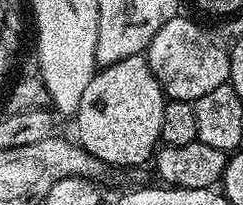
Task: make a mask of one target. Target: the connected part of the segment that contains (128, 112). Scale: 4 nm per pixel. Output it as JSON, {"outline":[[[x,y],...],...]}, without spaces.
{"outline":[[[141,55],[122,59],[113,65],[103,66],[90,79],[86,92],[78,103],[78,111],[74,114],[76,121],[75,140],[90,155],[94,155],[106,167],[121,165],[128,169],[131,165],[144,165],[153,160],[158,146],[161,144],[162,111],[166,98],[154,71],[150,71],[147,56]]]}

